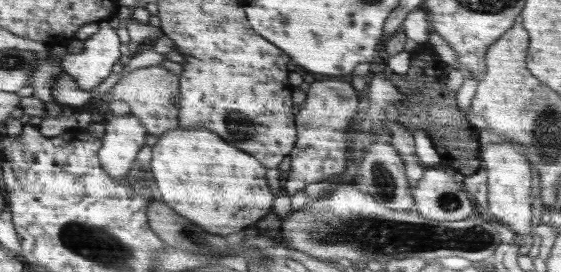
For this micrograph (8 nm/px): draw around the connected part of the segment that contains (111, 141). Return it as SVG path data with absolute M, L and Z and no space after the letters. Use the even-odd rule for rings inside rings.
M114 116L106 124L105 143L100 151L103 167L123 183L134 165L139 148L151 140L137 116Z

